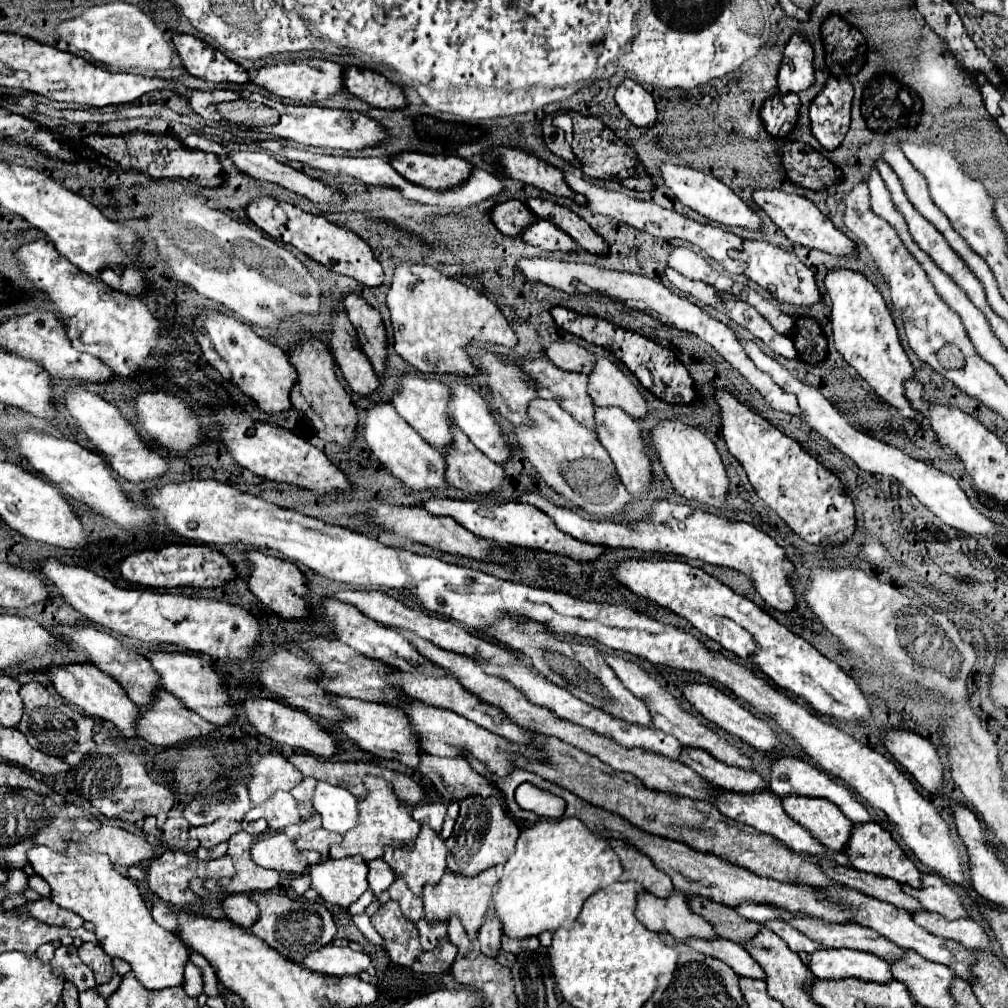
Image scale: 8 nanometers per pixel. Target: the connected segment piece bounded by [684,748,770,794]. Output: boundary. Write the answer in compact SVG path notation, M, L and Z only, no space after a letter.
M688 748L684 764L688 764L694 772L700 772L700 776L704 776L704 780L708 780L710 784L726 792L738 792L738 794L770 792L770 784L764 782L760 774L744 772L740 768L728 768L720 764L720 760L712 760L708 752L696 752Z

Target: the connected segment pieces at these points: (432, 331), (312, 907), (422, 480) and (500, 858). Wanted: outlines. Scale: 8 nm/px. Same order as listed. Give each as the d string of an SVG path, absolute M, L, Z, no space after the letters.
M398 264L386 292L386 306L394 328L396 352L420 372L476 374L476 368L464 352L464 346L472 338L504 344L508 348L516 346L516 334L496 304L428 264Z
M254 892L252 894L252 900L258 904L260 908L260 918L258 922L252 926L252 934L258 936L260 940L264 940L270 948L276 948L276 952L280 952L286 960L290 962L296 962L296 964L302 964L302 960L310 954L310 952L316 952L318 948L330 944L334 940L334 934L336 934L336 924L334 924L334 918L332 918L332 912L324 906L324 904L318 904L318 902L306 902L306 900L292 900L290 896L282 894L282 892Z
M378 402L368 408L364 408L366 420L362 426L364 440L370 448L370 452L396 476L402 480L402 484L414 488L414 490L424 490L432 486L446 486L444 480L444 458L442 454L432 448L426 440L422 440L400 416L398 412L386 404Z
M468 796L458 802L460 814L454 824L452 836L446 840L448 844L448 870L476 876L490 866L506 862L508 856L514 852L514 844L520 836L518 824L512 816L504 810L504 804L478 804L476 796Z

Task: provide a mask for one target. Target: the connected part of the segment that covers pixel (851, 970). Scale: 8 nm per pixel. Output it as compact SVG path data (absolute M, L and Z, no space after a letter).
M824 948L824 952L814 952L812 956L804 956L800 952L800 958L820 980L858 978L864 982L878 982L878 984L894 980L886 960L860 950Z

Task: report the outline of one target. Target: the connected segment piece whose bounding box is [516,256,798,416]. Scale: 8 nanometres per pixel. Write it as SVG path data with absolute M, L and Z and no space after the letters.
M522 256L516 262L516 270L532 282L542 282L546 286L564 290L568 294L580 294L580 292L602 292L614 300L620 300L622 304L634 308L634 310L642 310L652 314L654 318L658 318L660 322L668 324L668 326L676 326L680 330L692 332L696 336L700 336L704 342L712 344L714 350L732 364L732 368L736 368L760 394L762 398L780 412L788 412L788 414L798 414L796 408L796 398L788 392L784 392L780 386L776 386L772 382L772 378L760 370L754 368L752 360L748 360L748 356L744 356L744 350L740 348L734 332L720 320L712 318L708 312L704 312L700 306L696 306L694 302L690 302L684 296L674 294L670 288L666 288L662 282L656 282L652 278L646 278L642 274L634 274L634 272L618 272L618 270L608 270L608 268L600 268L600 266L592 266L592 264L580 264L580 262L562 262L562 260L552 260L552 258L528 258Z

